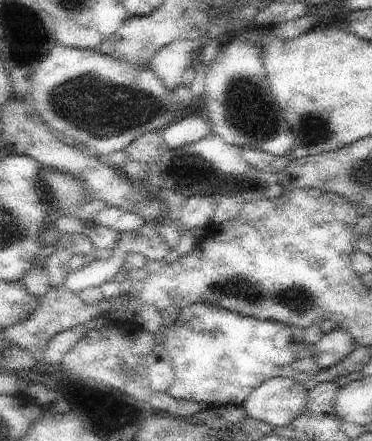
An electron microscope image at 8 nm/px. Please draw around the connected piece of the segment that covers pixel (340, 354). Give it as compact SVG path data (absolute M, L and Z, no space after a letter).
M336 326L329 333L324 334L313 346L315 356L321 369L334 367L346 359L356 347L353 335L342 326Z

